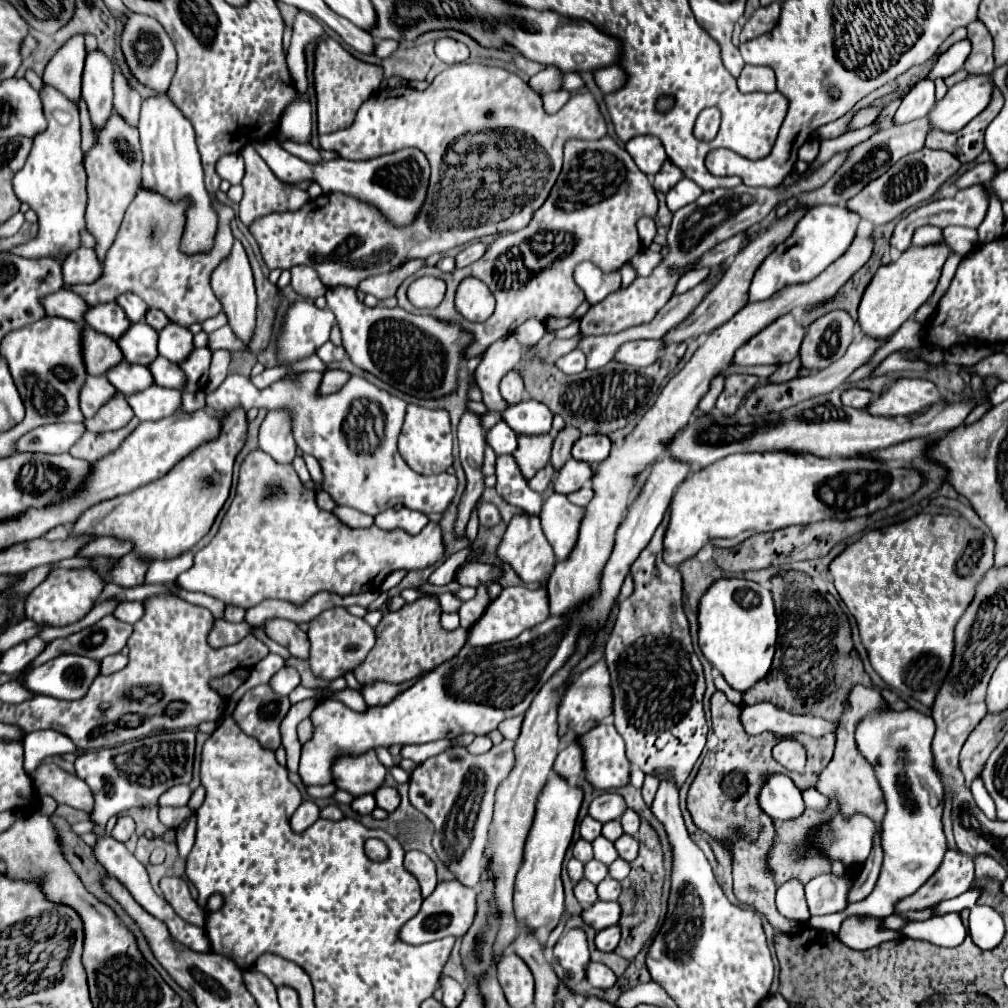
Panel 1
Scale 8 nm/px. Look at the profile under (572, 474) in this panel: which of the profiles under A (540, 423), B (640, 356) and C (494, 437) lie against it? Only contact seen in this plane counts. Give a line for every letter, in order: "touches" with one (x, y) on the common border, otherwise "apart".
A: apart
B: apart
C: apart

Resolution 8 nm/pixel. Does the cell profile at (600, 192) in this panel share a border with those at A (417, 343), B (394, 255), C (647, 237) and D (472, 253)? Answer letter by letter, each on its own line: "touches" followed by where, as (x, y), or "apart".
A: touches (429, 315)
B: touches (555, 181)
C: touches (637, 229)
D: touches (474, 261)

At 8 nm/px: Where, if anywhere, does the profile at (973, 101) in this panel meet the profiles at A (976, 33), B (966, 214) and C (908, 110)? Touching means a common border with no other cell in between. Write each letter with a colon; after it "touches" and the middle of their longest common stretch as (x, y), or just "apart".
A: touches (980, 73)
B: apart
C: touches (930, 108)

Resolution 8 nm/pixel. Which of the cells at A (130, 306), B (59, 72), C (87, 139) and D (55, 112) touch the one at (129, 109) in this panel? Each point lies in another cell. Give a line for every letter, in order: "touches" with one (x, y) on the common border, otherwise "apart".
A: apart
B: apart
C: apart
D: apart

